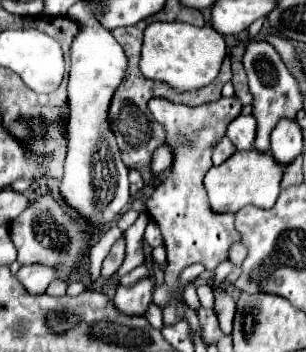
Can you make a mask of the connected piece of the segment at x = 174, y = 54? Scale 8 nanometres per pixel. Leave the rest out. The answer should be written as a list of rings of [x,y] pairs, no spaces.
[[[150,23],[144,31],[140,71],[146,79],[162,81],[168,87],[184,93],[210,85],[220,73],[226,41],[210,25],[194,27],[188,23]]]

